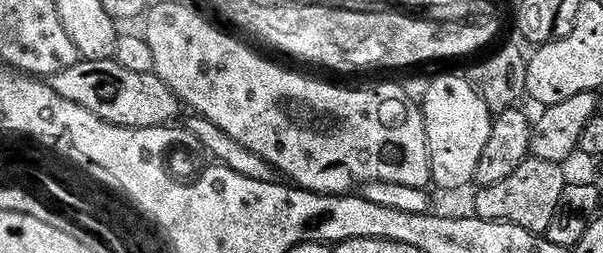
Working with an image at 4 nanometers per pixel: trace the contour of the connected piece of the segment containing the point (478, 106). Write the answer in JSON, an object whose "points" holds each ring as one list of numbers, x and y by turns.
{"points":[[444,73,427,82,421,106,431,153,432,183,448,190,467,188,476,170,482,167,482,153,492,136,493,113,481,90,460,75]]}

